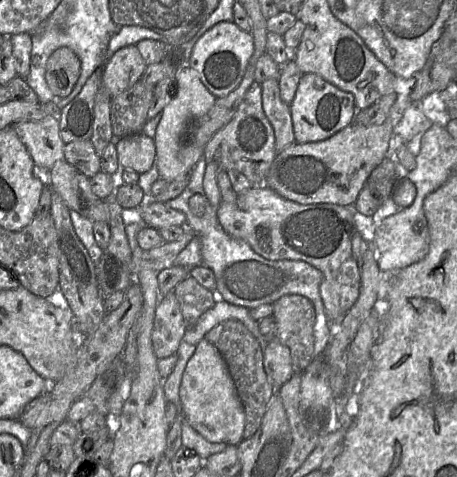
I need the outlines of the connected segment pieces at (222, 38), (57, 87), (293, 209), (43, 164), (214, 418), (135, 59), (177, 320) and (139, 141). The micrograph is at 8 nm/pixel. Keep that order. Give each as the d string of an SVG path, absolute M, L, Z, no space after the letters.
M221 21L197 40L192 49L189 65L215 97L224 97L241 82L253 52L254 40L250 32L242 30L233 21Z
M62 47L55 50L46 65L45 80L55 97L67 97L81 74L81 60L77 54Z
M252 187L238 194L235 203L222 200L216 214L227 234L246 242L261 257L273 261L300 260L322 272L320 294L331 331L331 326L341 322L346 314L339 303L337 273L342 263L352 257L355 211L355 208L329 203L299 204L282 197L269 187Z
M47 116L39 121L17 122L12 125L21 142L27 148L40 173L46 173L53 165L64 159L65 143L61 139L59 131L59 119Z
M205 338L187 362L180 385L181 413L189 425L207 441L238 445L243 440L245 412L226 362L219 350Z
M137 45L123 47L103 65L101 84L114 98L139 81L147 66Z
M169 292L157 304L151 333L152 348L159 359L176 354L186 331L186 324L174 292Z
M143 133L115 139L118 161L123 169L143 174L151 169L156 159L154 139Z

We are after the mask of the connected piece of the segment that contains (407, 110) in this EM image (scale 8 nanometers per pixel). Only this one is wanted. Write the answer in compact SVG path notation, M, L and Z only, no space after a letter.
M416 76L409 79L396 78L393 84L393 91L397 94L397 99L388 116L389 121L395 127L387 157L395 153L397 146L408 147L417 134L423 134L434 124L419 105L410 100L410 93L415 84Z

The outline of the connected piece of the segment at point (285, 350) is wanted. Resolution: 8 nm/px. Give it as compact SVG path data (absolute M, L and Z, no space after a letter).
M268 338L264 346L263 366L275 389L289 381L294 374L290 349L275 338Z

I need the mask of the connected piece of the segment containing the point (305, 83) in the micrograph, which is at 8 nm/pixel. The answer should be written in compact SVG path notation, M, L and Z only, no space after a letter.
M304 73L290 104L295 141L306 143L327 139L352 124L358 110L352 93L341 90L316 73Z

